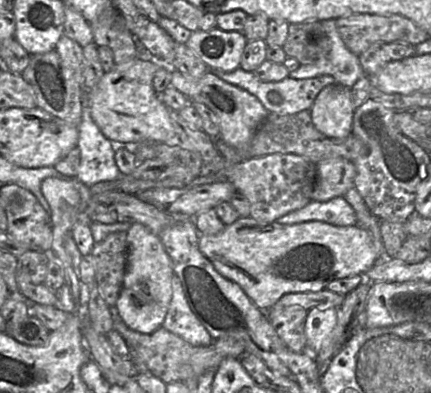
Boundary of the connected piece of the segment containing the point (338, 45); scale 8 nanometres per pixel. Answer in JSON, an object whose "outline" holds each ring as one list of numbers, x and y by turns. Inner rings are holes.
{"outline":[[336,19,320,21,331,42,331,49,324,61,312,65,300,65,297,70,289,74,293,79,306,79,322,75,331,75,343,87,351,89,353,85,365,77,358,55,351,52,336,27]]}

